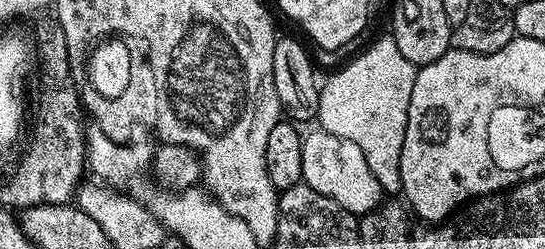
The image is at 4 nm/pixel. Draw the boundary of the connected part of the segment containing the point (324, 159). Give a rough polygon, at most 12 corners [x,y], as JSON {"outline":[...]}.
{"outline":[[314,129],[303,181],[358,217],[383,202],[363,149]]}

